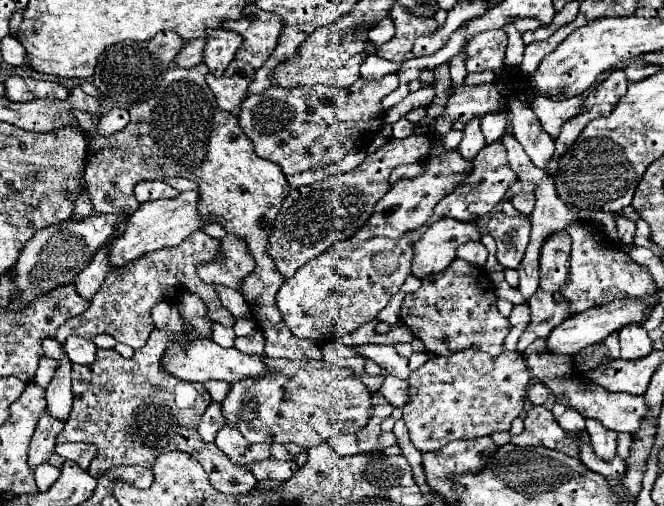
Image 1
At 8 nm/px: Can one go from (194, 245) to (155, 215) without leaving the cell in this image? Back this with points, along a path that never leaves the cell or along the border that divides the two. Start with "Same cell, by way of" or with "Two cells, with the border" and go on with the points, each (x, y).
Two cells, with the border (112, 271), (120, 271), (121, 268), (132, 264), (135, 260), (139, 260), (148, 251), (178, 246), (193, 232), (201, 229)

